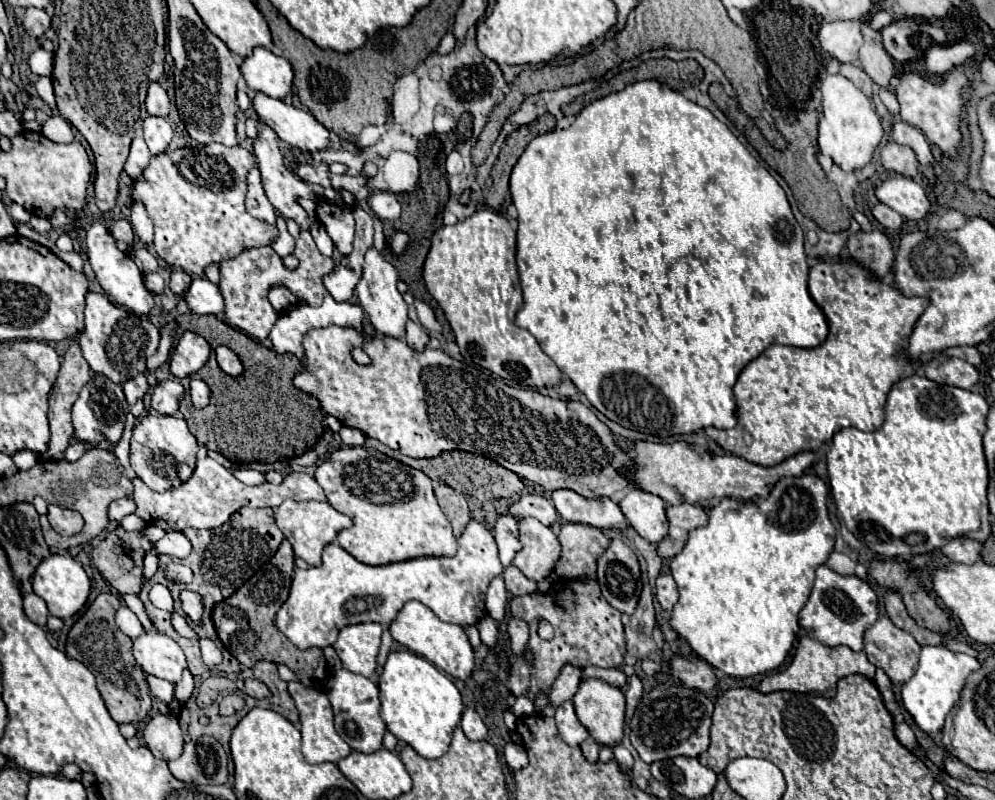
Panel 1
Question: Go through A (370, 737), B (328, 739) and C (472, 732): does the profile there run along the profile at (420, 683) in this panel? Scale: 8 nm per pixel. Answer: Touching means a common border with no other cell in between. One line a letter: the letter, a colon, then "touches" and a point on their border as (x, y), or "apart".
A: touches (379, 705)
B: apart
C: touches (461, 715)

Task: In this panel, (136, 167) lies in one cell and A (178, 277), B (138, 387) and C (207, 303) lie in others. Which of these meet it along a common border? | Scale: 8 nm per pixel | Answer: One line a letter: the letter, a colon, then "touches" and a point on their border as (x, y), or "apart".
A: apart
B: apart
C: apart

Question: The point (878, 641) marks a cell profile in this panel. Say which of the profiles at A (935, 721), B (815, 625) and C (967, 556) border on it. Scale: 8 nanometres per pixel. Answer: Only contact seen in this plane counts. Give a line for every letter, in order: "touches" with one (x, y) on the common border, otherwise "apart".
A: touches (916, 667)
B: touches (868, 628)
C: apart

